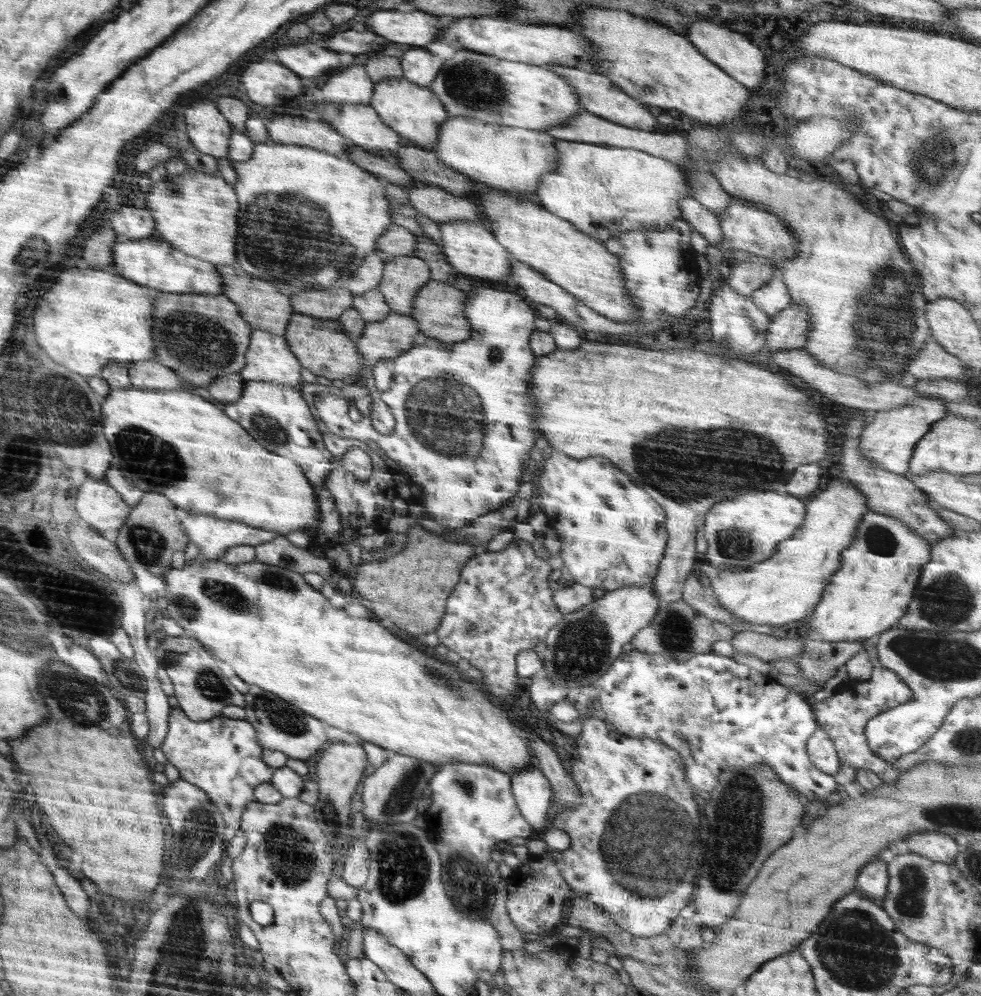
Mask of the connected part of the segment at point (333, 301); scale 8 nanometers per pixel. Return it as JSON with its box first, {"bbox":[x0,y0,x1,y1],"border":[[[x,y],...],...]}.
{"bbox":[292,288,354,319],"border":[[[346,288],[302,291],[292,296],[292,308],[318,319],[337,319],[344,310],[353,308],[354,297]]]}

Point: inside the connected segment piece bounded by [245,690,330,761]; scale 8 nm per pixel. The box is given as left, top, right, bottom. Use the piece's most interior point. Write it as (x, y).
(300, 736)

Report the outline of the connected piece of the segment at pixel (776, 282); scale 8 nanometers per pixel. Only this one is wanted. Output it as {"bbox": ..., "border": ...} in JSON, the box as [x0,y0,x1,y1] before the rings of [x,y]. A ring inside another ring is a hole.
{"bbox":[750,275,791,316],"border":[[[780,275],[770,278],[764,286],[758,287],[758,290],[755,290],[750,297],[760,310],[767,312],[770,316],[778,314],[791,302],[789,290]]]}

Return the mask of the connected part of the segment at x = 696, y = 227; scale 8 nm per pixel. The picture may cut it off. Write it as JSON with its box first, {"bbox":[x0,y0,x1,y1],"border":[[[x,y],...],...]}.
{"bbox":[680,196,722,245],"border":[[[690,196],[680,200],[680,211],[681,218],[688,221],[694,231],[702,234],[710,245],[722,242],[722,229],[716,213]]]}

